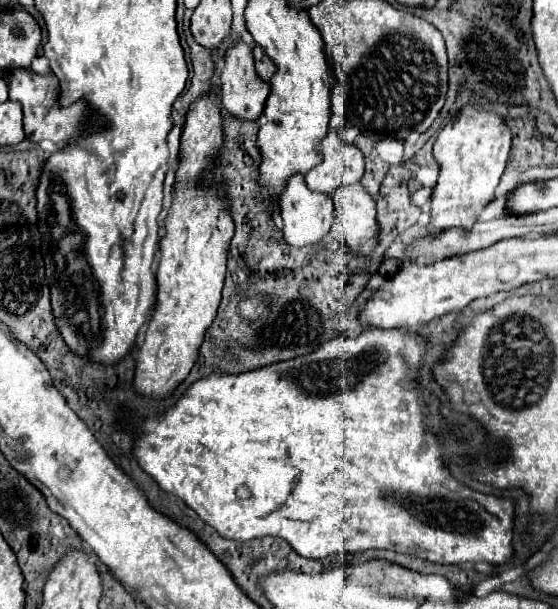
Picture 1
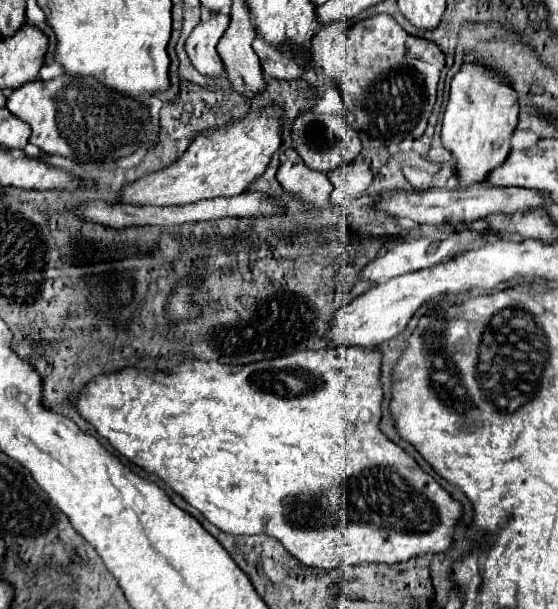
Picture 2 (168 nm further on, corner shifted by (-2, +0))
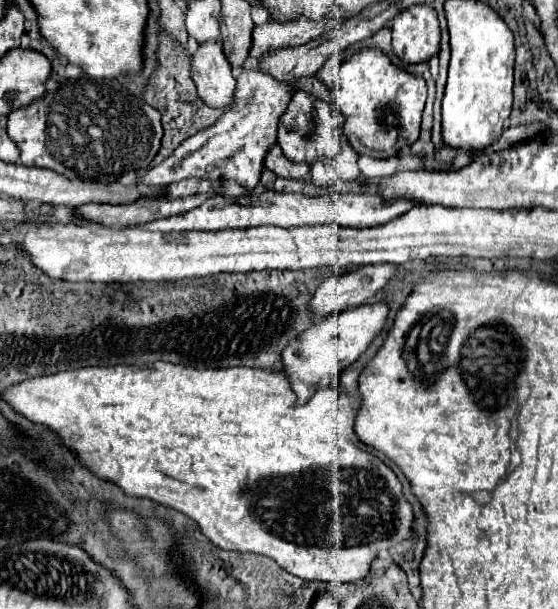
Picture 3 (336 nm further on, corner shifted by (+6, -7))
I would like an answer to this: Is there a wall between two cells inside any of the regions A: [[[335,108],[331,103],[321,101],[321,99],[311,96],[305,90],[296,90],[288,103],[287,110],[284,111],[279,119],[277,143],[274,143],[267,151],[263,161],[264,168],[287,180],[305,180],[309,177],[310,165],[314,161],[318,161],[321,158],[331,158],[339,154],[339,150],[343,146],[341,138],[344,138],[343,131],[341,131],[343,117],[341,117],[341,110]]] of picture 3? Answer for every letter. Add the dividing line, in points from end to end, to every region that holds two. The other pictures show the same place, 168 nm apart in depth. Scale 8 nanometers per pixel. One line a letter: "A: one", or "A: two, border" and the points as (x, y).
A: two, border (277, 143), (280, 149), (292, 161), (306, 163), (309, 166)

